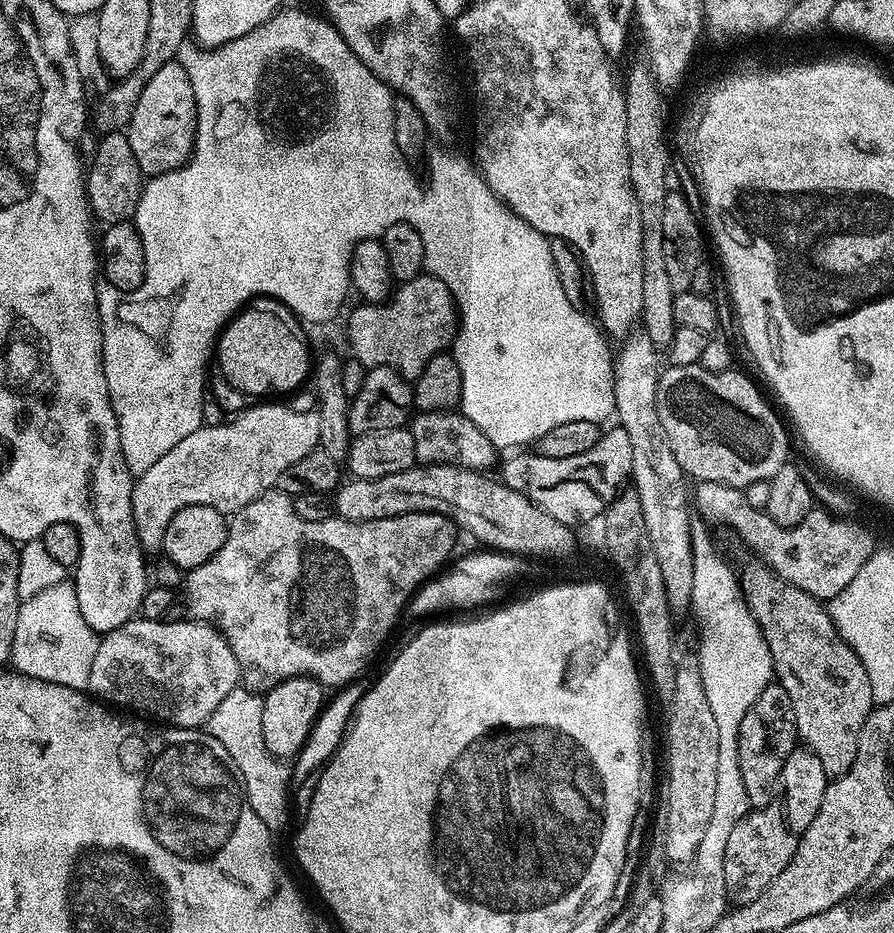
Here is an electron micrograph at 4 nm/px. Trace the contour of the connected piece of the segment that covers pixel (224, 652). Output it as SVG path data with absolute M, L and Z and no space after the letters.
M133 618L118 626L118 630L103 633L98 654L94 654L94 663L90 666L87 691L105 705L129 708L132 714L145 712L153 716L148 718L161 725L199 729L207 725L210 714L218 708L218 702L241 683L240 663L234 658L234 650L230 650L226 638L212 625L191 618L172 619Z

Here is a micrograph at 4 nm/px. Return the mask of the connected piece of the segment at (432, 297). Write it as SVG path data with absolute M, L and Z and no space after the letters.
M421 274L413 280L403 281L393 291L391 297L382 304L367 302L359 305L348 316L348 344L352 347L351 355L369 368L393 368L405 378L415 378L422 374L430 358L441 355L451 345L456 335L458 317L456 304L448 288L437 276Z

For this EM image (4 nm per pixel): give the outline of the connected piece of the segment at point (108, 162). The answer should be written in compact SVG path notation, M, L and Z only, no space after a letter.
M123 131L105 132L99 138L92 165L89 163L86 168L88 207L97 221L104 220L105 225L122 224L135 217L146 176L140 171L138 158L134 158L134 150L130 150L130 142Z

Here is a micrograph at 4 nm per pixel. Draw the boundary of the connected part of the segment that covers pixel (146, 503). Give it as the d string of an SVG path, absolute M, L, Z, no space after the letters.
M260 402L255 406L249 406L243 412L233 415L225 424L212 424L201 426L198 430L194 430L194 434L186 434L186 438L182 438L182 442L178 442L178 446L174 446L174 450L169 450L166 454L162 454L162 458L158 458L158 462L154 462L154 466L150 466L150 470L146 470L141 476L135 477L132 486L132 509L134 510L134 526L136 533L140 539L140 545L144 547L145 553L159 553L164 547L164 535L166 534L166 526L170 526L170 518L174 518L174 514L178 514L178 510L182 510L186 506L214 506L214 510L225 514L231 514L242 510L242 506L246 506L250 502L254 502L254 498L258 498L264 492L273 491L280 483L280 475L282 470L290 470L290 466L294 466L294 462L299 462L301 458L306 458L306 454L313 452L320 442L320 413L312 410L312 412L291 412L288 408L283 408L280 402Z

